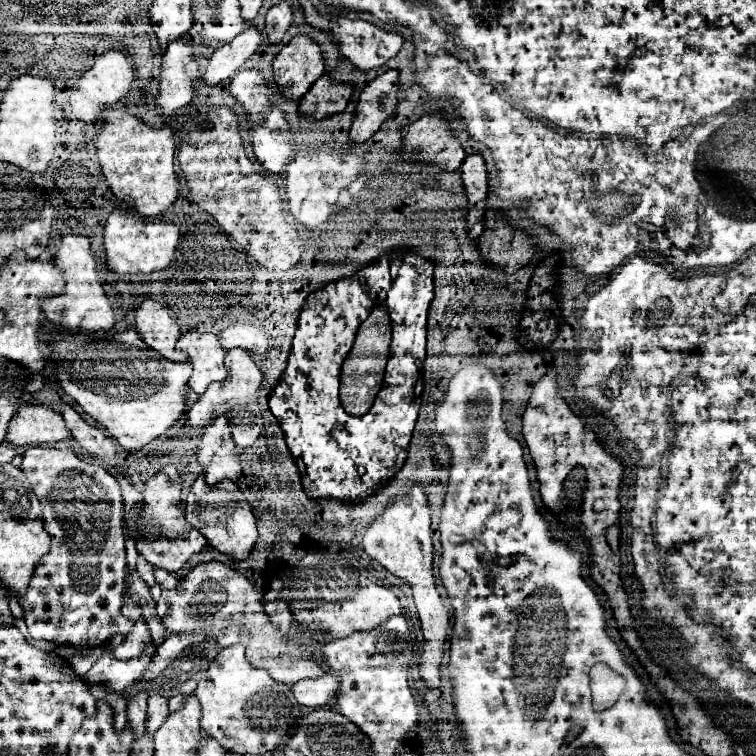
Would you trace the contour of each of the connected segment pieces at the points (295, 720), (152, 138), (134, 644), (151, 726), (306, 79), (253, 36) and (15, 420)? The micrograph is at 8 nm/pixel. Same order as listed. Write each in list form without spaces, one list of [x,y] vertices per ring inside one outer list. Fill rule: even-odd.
[[[230,645],[216,655],[216,659],[210,663],[210,667],[206,671],[206,677],[198,681],[194,695],[198,697],[198,701],[202,705],[200,723],[202,723],[202,729],[206,731],[206,735],[214,737],[224,749],[238,753],[238,755],[262,755],[266,751],[272,751],[284,735],[294,733],[294,729],[300,725],[300,719],[306,713],[304,707],[300,707],[296,703],[288,685],[276,683],[266,671],[260,671],[246,661],[244,647],[240,647],[240,645]],[[244,747],[248,747],[250,753],[244,753]]]
[[[104,109],[102,121],[104,125],[94,137],[94,145],[110,191],[120,201],[134,207],[140,215],[158,217],[158,213],[164,213],[166,207],[170,207],[178,197],[178,177],[174,175],[174,131],[168,127],[150,129],[148,125],[140,123],[140,119],[116,109]]]
[[[134,627],[134,629],[126,635],[124,643],[112,649],[112,655],[118,657],[118,659],[124,659],[126,655],[128,655],[128,657],[138,657],[138,655],[142,653],[142,645],[146,645],[146,643],[152,643],[152,639],[150,639],[150,635],[148,635],[148,629],[144,627],[144,629],[140,629],[140,631],[136,631],[136,627]]]
[[[150,695],[148,697],[148,715],[146,715],[146,731],[154,735],[158,727],[166,721],[168,717],[168,701],[160,695]]]
[[[298,35],[274,57],[272,73],[286,99],[300,99],[324,75],[322,51],[312,39]]]
[[[250,25],[246,31],[242,31],[238,37],[234,37],[234,41],[218,47],[208,61],[202,81],[206,85],[218,85],[218,83],[230,79],[244,65],[244,61],[256,53],[260,39],[262,37],[260,37],[258,29]]]
[[[26,405],[20,407],[10,419],[4,441],[14,445],[38,445],[62,441],[68,437],[70,431],[66,429],[60,413],[42,405]]]

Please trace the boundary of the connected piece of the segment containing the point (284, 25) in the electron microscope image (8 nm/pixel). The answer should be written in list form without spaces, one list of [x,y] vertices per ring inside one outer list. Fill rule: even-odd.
[[[280,1],[266,15],[266,35],[268,35],[268,43],[270,45],[280,43],[282,37],[284,37],[284,33],[290,27],[290,23],[292,23],[292,7],[288,5],[288,1]]]

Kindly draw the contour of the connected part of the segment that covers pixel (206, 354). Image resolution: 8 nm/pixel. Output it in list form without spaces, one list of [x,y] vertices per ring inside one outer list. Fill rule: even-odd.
[[[190,331],[178,339],[176,349],[184,351],[188,355],[188,361],[194,367],[188,387],[196,395],[202,395],[210,383],[226,379],[228,375],[224,369],[226,351],[220,351],[214,333]]]

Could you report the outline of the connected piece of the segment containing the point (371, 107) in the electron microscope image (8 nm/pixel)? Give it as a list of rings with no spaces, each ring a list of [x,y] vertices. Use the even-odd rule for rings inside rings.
[[[386,71],[378,75],[362,89],[356,101],[356,117],[352,121],[348,135],[350,143],[364,143],[378,131],[378,127],[396,109],[396,93],[398,93],[398,71]]]

